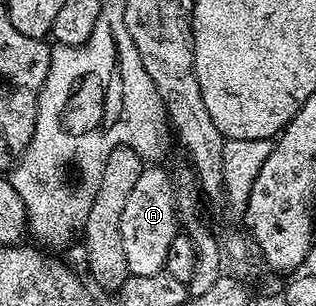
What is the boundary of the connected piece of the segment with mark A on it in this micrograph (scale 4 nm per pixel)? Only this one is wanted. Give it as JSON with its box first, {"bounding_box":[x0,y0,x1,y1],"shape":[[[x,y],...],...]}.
{"bounding_box":[120,166,180,275],"shape":[[[162,166],[143,167],[140,178],[136,178],[136,186],[132,186],[132,190],[128,194],[128,202],[124,202],[124,214],[120,214],[120,239],[124,242],[124,259],[128,262],[130,275],[156,274],[165,269],[168,250],[172,247],[172,238],[176,238],[180,234],[175,191],[175,181],[170,181],[169,174],[162,169]]]}

